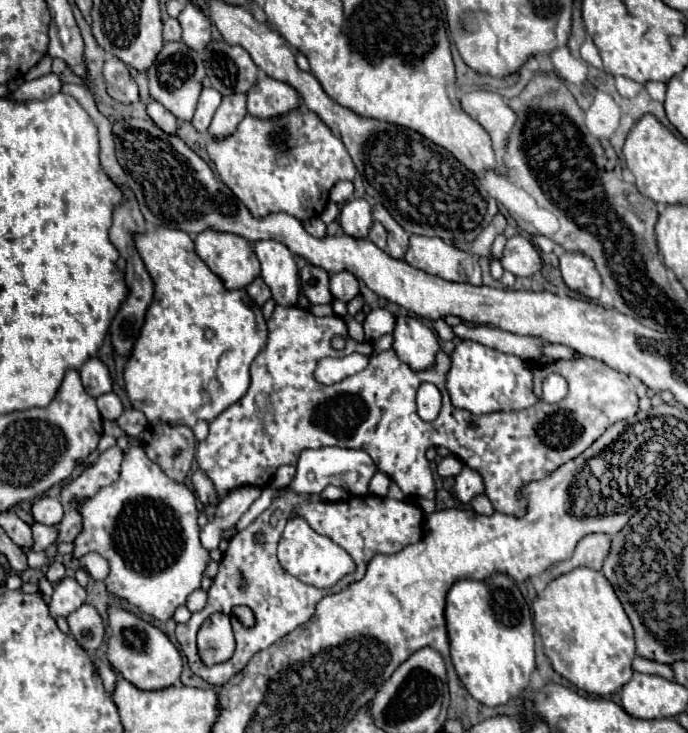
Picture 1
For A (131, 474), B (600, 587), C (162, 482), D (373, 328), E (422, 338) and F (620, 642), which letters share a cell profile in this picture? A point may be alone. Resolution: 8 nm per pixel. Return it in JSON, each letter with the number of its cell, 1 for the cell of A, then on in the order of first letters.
{"A":1,"B":2,"C":1,"D":3,"E":4,"F":2}

